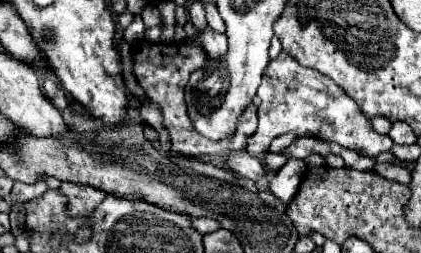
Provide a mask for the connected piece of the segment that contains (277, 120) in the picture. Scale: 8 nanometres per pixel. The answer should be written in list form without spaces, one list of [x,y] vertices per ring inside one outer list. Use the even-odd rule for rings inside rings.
[[[279,53],[279,57],[269,63],[257,95],[261,97],[261,105],[257,109],[259,127],[247,143],[247,153],[253,157],[263,157],[271,141],[283,133],[295,133],[297,137],[319,137],[323,141],[359,151],[367,157],[377,157],[383,151],[391,151],[395,145],[391,137],[379,135],[371,127],[369,117],[329,77],[299,65],[287,53]]]

